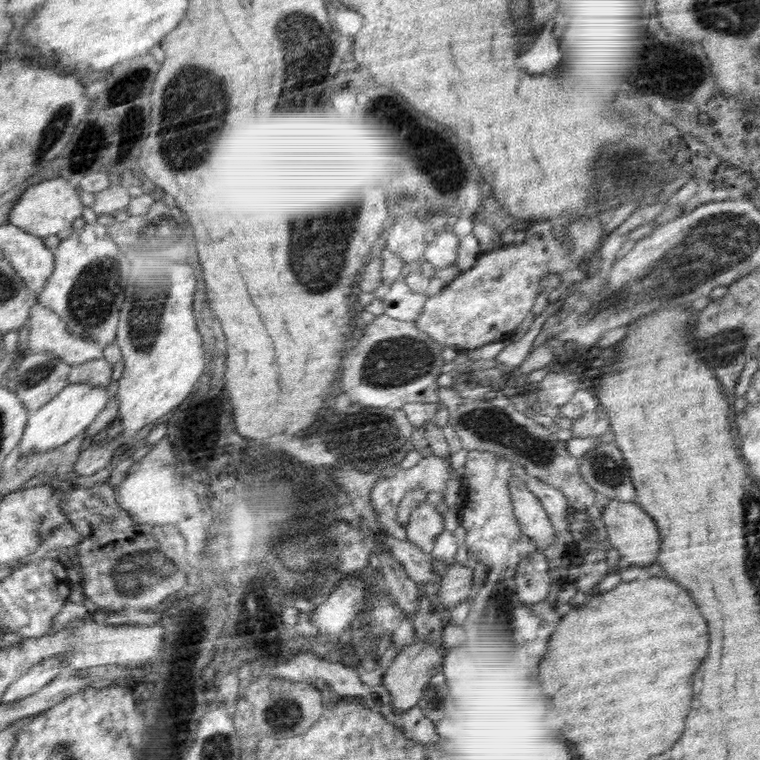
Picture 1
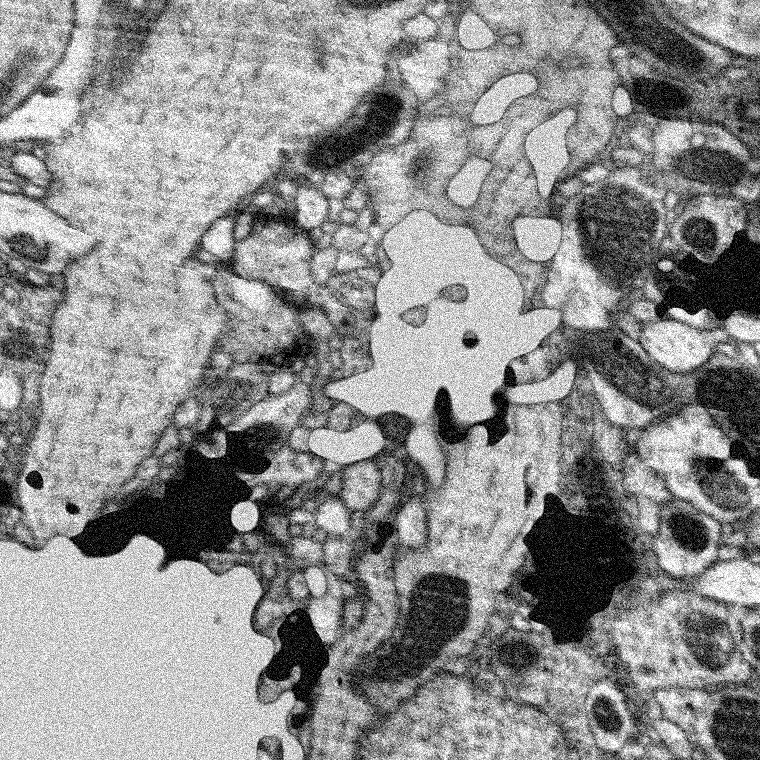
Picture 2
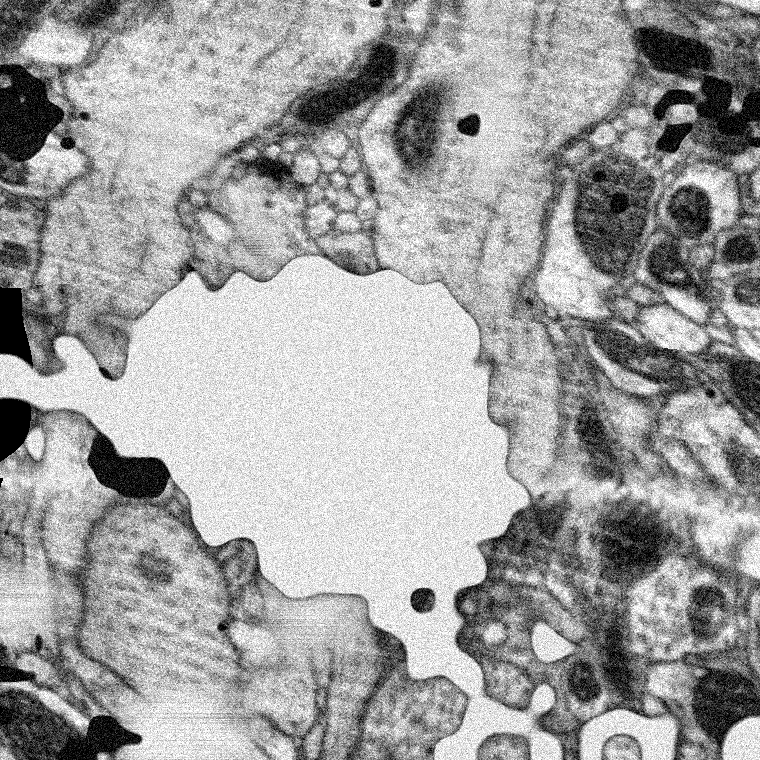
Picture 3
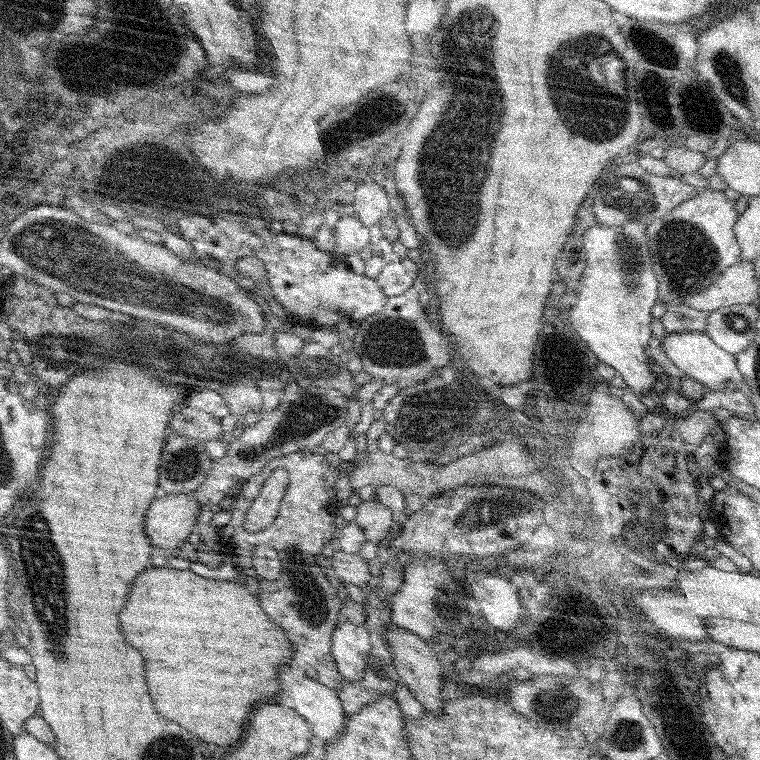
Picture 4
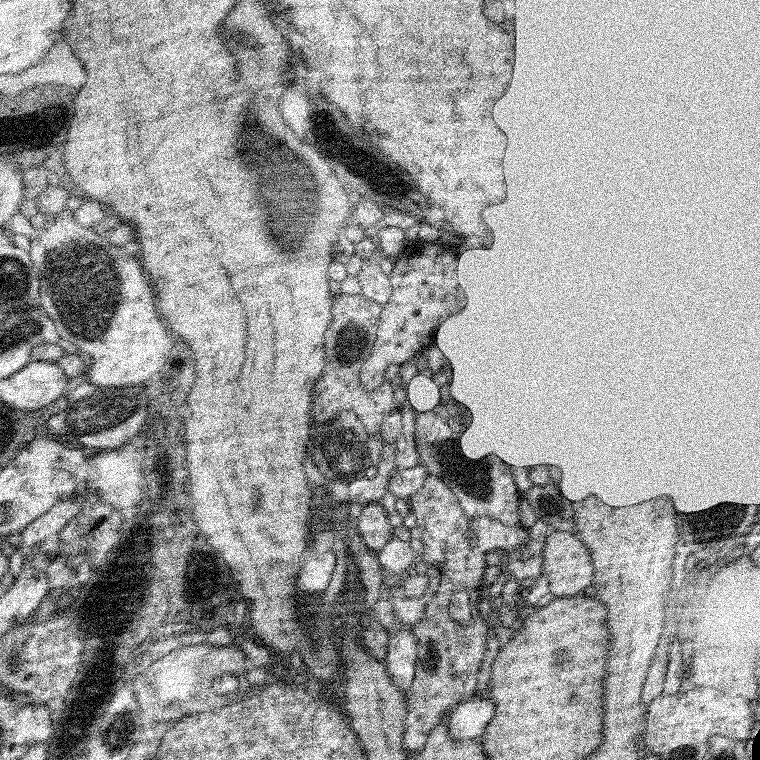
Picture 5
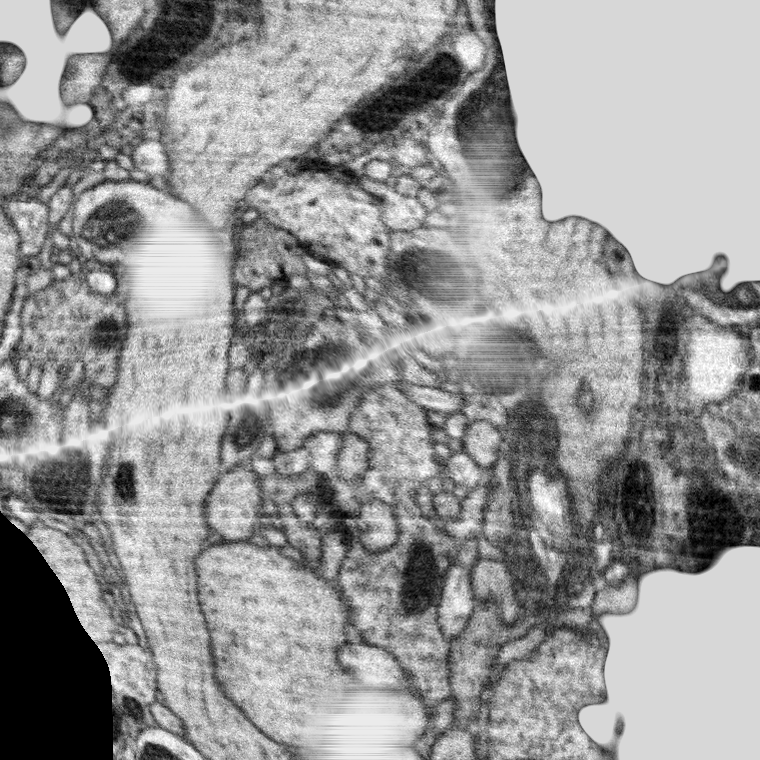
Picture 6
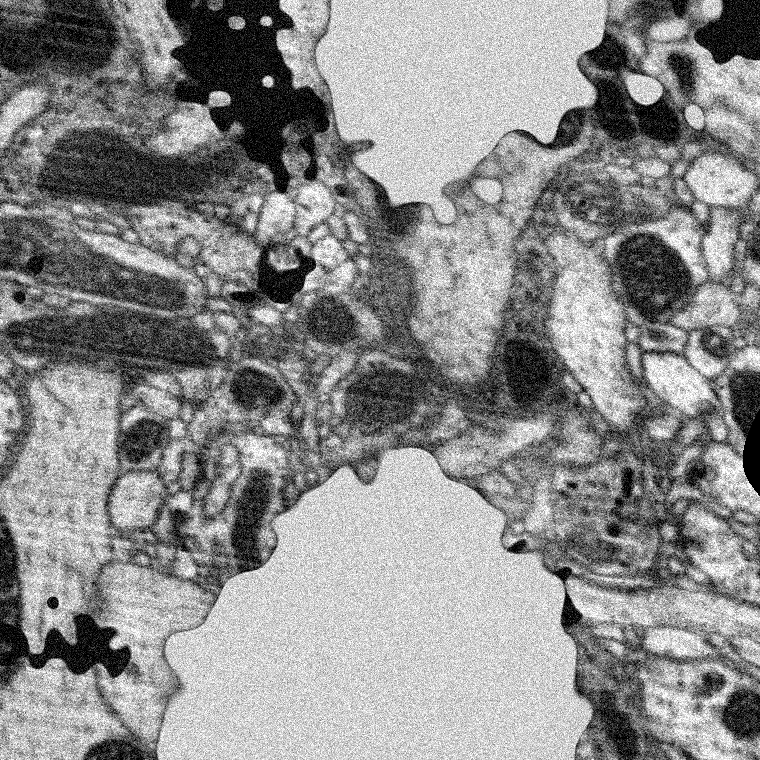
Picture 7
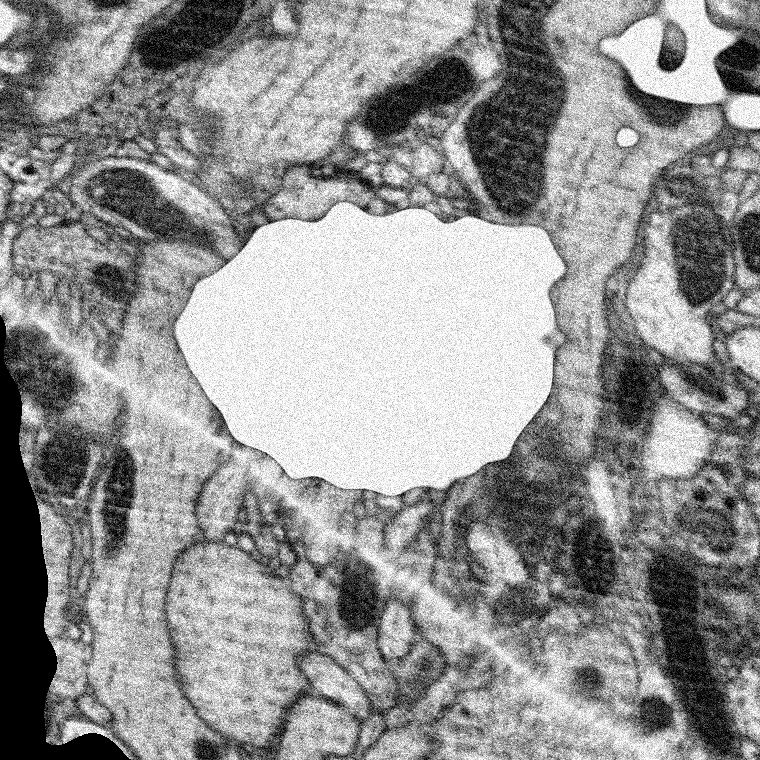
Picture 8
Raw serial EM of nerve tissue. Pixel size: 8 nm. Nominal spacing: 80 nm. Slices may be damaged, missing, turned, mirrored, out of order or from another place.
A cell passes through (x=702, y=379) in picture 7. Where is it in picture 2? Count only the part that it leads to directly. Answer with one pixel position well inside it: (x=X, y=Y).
(x=673, y=344)

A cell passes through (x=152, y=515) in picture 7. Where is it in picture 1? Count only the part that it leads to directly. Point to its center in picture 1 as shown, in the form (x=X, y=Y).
(x=631, y=533)

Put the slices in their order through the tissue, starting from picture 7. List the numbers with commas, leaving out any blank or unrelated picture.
7, 4, 1, 8, 6, 5, 3, 2

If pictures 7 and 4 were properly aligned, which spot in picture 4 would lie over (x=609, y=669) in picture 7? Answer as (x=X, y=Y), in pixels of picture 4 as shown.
(x=682, y=682)

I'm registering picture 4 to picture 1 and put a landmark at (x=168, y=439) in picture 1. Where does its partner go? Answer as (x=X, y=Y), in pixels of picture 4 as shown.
(x=594, y=381)

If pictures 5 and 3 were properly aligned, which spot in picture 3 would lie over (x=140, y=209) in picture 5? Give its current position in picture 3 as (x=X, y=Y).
(x=564, y=134)

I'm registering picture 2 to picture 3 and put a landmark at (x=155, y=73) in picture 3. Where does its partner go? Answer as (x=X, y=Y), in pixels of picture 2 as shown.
(x=146, y=135)

